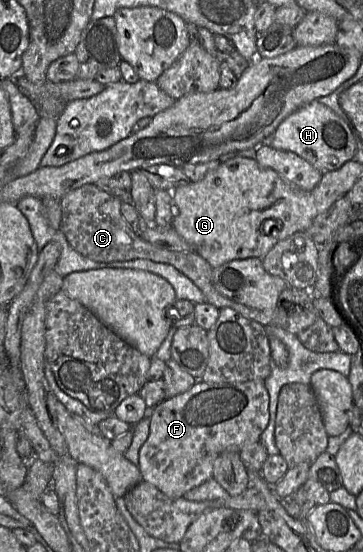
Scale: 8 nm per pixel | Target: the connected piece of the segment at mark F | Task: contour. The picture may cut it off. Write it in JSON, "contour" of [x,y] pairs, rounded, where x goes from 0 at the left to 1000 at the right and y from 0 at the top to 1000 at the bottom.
{"contour":[[[543,688],[543,694],[532,697],[518,708],[463,721],[424,736],[410,739],[416,743],[413,752],[413,784],[391,806],[383,817],[383,839],[380,848],[388,855],[394,871],[402,871],[427,882],[433,882],[444,891],[468,902],[496,902],[504,897],[551,880],[570,870],[587,864],[587,841],[595,830],[614,819],[623,817],[658,817],[675,808],[694,803],[716,801],[716,790],[733,777],[741,766],[741,712],[730,701],[727,688],[697,688],[664,694],[570,694],[559,688]]]}

